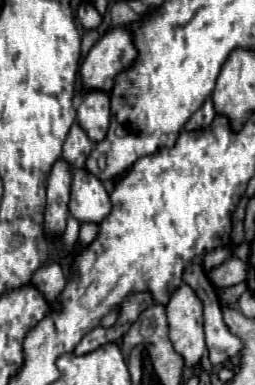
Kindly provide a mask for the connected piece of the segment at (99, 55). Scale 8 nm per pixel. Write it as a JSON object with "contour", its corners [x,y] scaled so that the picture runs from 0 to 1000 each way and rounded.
{"contour":[[[451,73],[435,88],[412,88],[341,140],[318,166],[318,213],[333,234],[404,234],[427,239],[443,203],[467,182],[514,171],[537,151],[537,130],[498,73]]]}

